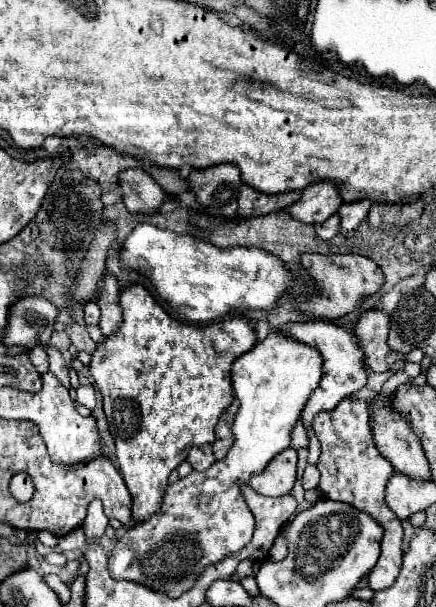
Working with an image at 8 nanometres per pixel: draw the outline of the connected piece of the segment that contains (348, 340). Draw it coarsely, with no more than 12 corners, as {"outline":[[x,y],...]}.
{"outline":[[326,320],[280,334],[316,348],[322,380],[302,410],[308,462],[320,442],[314,418],[366,384],[364,354],[348,328]]}

